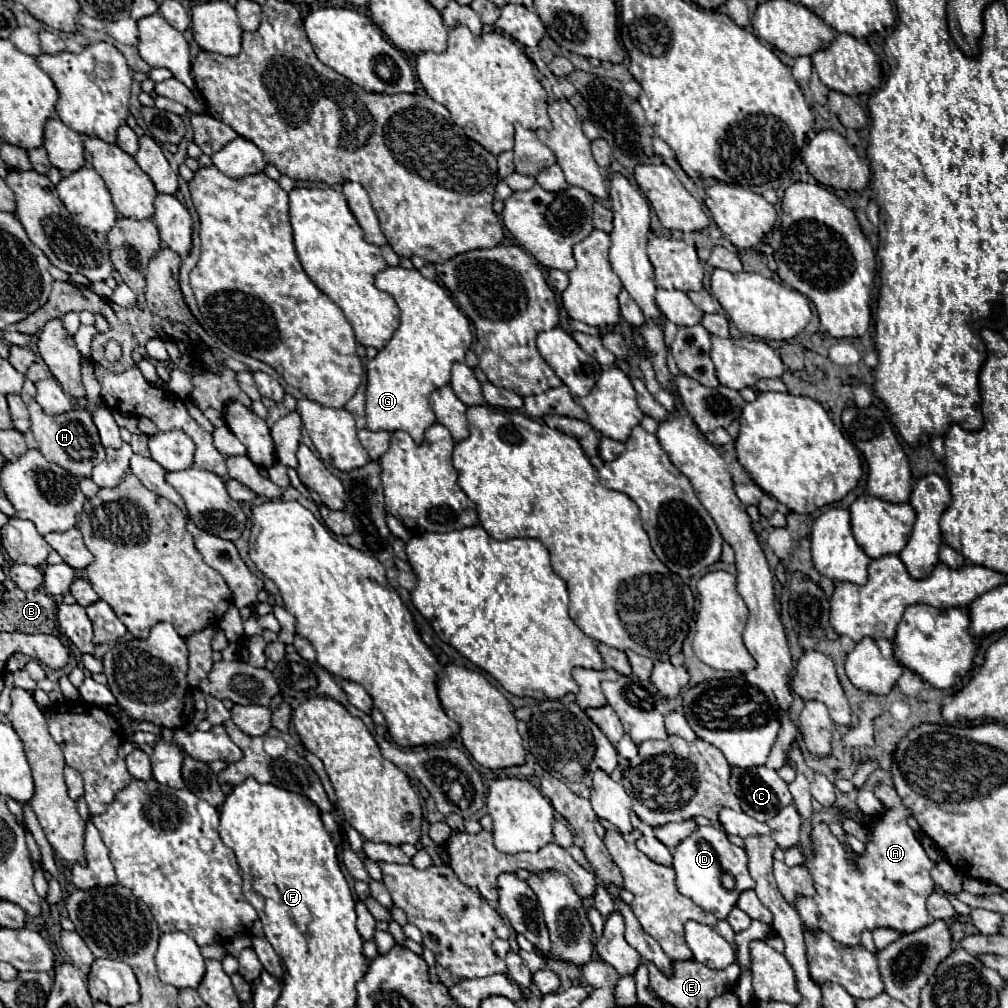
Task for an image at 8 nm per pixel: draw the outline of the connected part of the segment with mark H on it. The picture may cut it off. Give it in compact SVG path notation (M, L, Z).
M89 357L83 359L81 375L83 375L85 391L87 391L87 405L85 407L75 407L75 409L71 409L63 415L51 417L51 415L45 415L43 409L39 409L37 403L31 403L29 413L31 413L31 423L33 423L31 431L35 435L35 441L39 443L39 451L47 457L47 461L53 461L53 463L61 465L71 475L89 477L91 469L95 465L95 459L101 461L101 457L103 457L103 447L101 447L101 441L99 441L99 433L97 433L97 427L93 423L93 415L99 407L101 395L99 395L99 383L93 375L93 361Z

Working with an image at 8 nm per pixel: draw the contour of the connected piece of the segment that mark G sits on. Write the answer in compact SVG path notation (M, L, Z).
M387 267L375 277L375 287L389 293L399 309L401 321L393 339L375 355L375 359L367 365L367 427L371 431L405 431L413 437L419 445L423 441L425 431L435 423L435 415L429 409L429 395L449 383L451 379L451 365L455 361L465 359L465 351L469 349L473 335L469 319L459 311L459 307L451 301L449 293L437 285L435 281L425 279L417 269L403 269L403 267Z

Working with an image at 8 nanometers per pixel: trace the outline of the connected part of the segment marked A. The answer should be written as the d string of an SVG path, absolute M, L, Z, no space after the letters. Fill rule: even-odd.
M877 785L873 793L883 801L883 805L889 807L889 811L869 827L867 853L855 853L853 859L825 823L817 825L813 829L815 851L805 861L805 867L813 875L817 895L813 899L797 899L797 911L807 929L827 931L831 937L835 937L835 941L849 947L861 943L863 929L873 931L875 927L893 927L905 933L913 933L931 921L925 909L925 901L935 887L931 881L933 863L907 825L911 811L903 805L893 787Z

